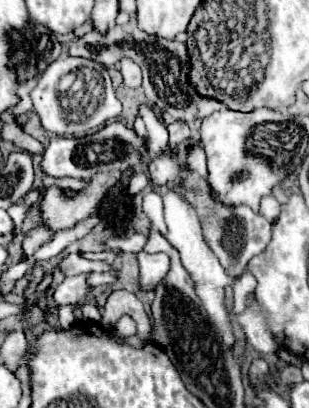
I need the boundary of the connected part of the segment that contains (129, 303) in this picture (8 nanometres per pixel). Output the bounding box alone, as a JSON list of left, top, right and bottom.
[102,291,152,339]

